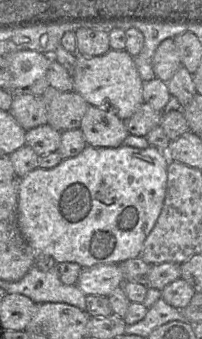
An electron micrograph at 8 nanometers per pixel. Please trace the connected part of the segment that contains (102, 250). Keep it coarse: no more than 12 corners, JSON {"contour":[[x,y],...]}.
{"contour":[[87,146],[18,178],[37,255],[139,258],[167,152]]}

